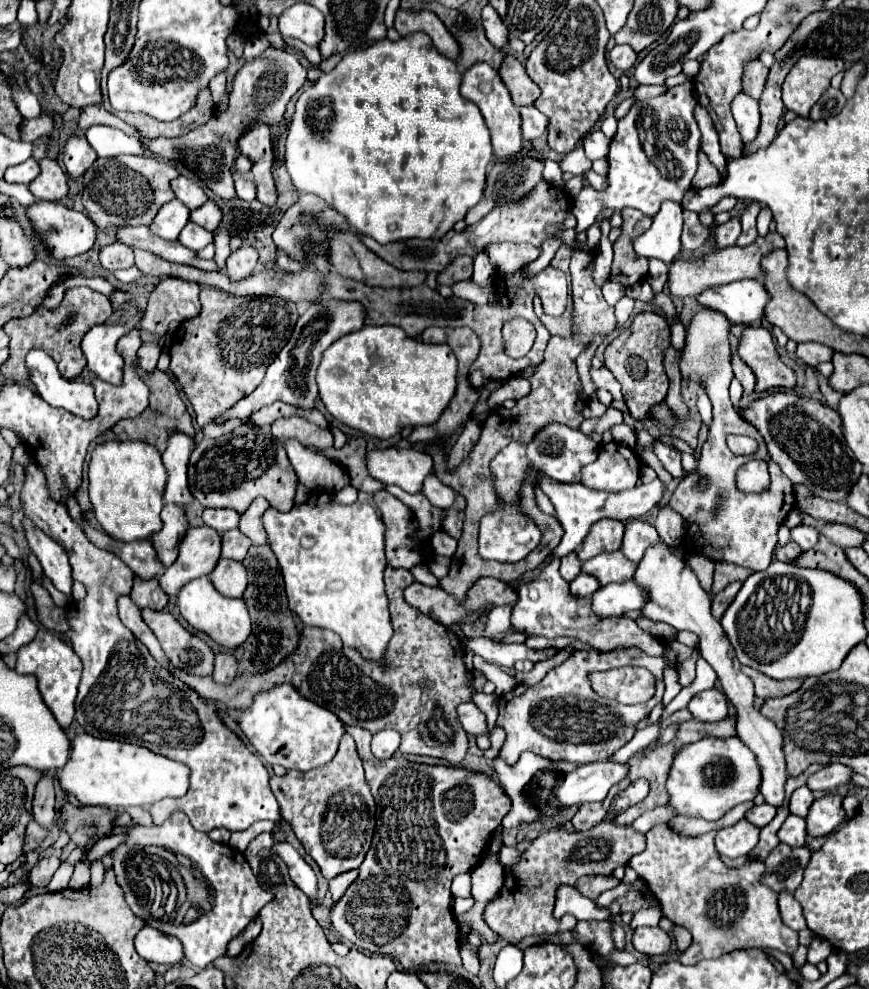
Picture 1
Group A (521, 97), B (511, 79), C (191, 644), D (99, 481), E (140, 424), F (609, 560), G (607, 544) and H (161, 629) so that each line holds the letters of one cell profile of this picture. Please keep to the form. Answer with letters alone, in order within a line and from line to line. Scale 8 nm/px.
A B
C H
D
E
F
G

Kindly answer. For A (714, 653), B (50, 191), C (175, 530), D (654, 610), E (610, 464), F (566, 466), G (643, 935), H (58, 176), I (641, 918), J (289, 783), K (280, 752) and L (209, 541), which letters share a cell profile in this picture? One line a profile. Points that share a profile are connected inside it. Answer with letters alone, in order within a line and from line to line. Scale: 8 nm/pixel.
A D
B H
C
E
F
G
I
J
K
L

